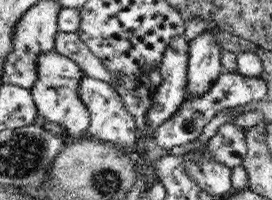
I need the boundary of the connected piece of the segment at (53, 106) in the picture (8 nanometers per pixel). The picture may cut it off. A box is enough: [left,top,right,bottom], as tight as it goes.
[30,50,90,141]

